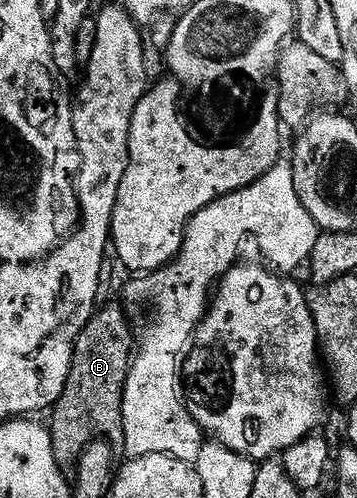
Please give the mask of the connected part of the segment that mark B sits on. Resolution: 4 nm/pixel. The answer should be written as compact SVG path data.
M119 306L96 309L75 341L69 380L65 380L63 394L55 401L49 421L53 452L61 468L74 467L89 443L114 439L114 434L116 437L116 427L120 425L120 411L123 409L123 389L137 346L136 335L131 335L128 311Z

